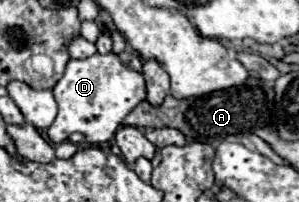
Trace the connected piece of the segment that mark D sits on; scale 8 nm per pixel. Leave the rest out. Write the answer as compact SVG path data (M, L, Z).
M93 54L67 62L63 78L53 88L53 96L59 104L57 118L47 128L47 136L53 144L65 142L73 132L85 134L89 144L103 144L115 136L123 118L145 100L145 80L139 72L129 70L119 54Z

